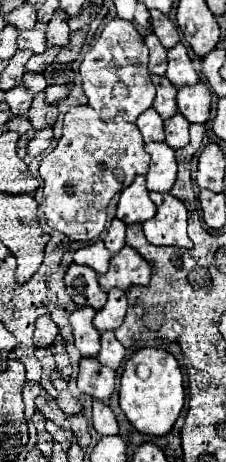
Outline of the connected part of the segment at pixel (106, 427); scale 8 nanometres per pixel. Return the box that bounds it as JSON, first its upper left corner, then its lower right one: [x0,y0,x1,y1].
[92,401,118,435]

